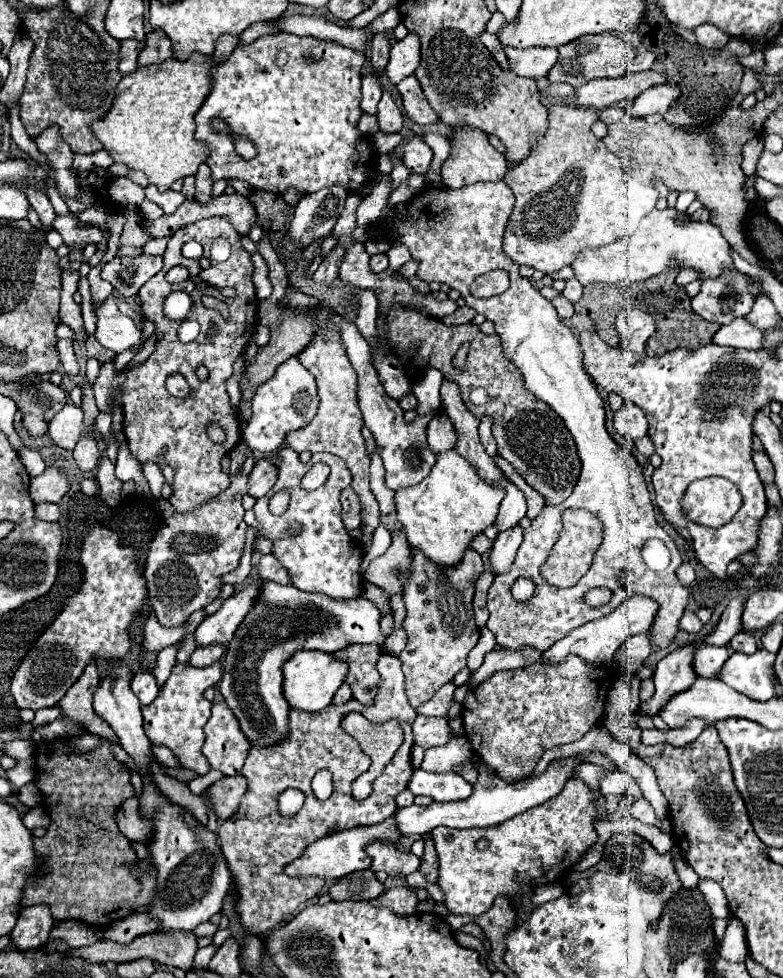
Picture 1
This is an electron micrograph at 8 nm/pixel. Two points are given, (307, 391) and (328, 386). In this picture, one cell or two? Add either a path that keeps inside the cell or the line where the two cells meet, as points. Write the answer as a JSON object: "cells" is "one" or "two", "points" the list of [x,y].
{"cells":"two","points":[[297,430],[309,425],[317,414],[320,403],[316,379],[310,371],[307,371],[301,365],[301,361],[299,361],[297,356]]}

